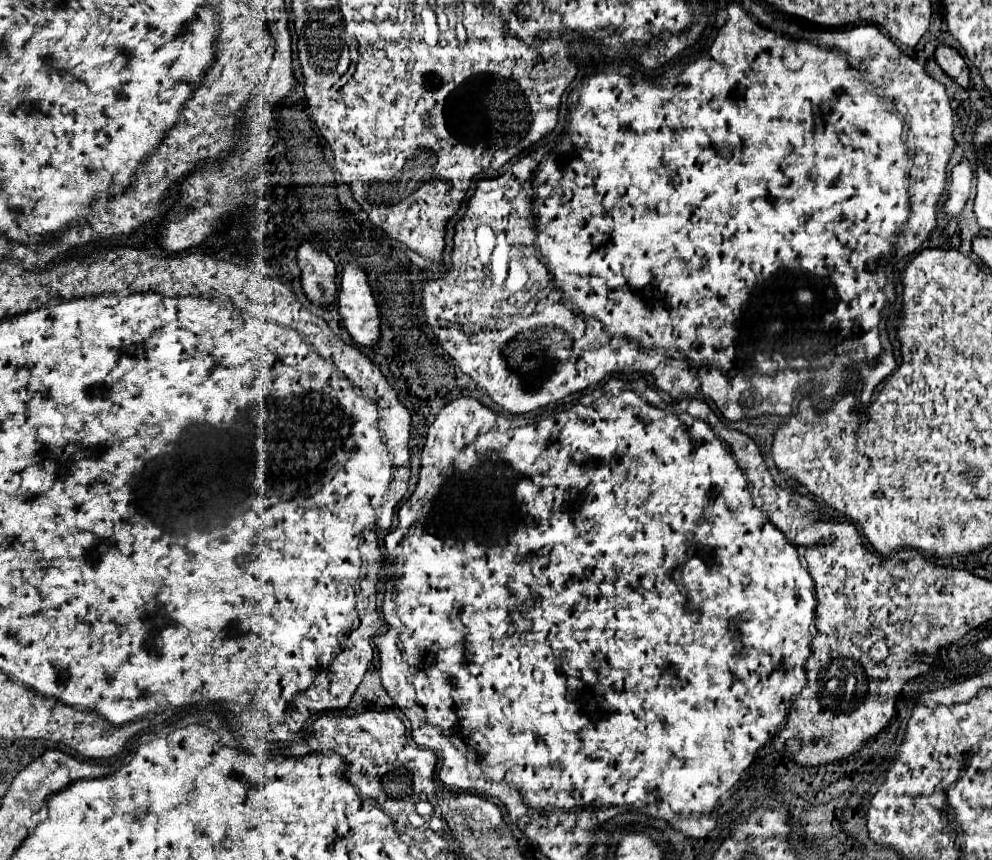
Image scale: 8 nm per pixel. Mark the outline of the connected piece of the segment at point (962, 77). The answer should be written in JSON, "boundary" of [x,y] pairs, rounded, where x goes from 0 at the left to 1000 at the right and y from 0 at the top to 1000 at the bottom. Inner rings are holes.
{"boundary":[[[945,53],[943,58],[943,72],[953,81],[955,88],[959,88],[967,100],[977,100],[977,79],[973,70],[967,65],[967,60],[959,53]]]}

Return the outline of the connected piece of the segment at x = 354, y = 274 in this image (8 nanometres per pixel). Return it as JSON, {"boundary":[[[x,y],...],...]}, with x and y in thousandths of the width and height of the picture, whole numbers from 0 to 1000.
{"boundary":[[[350,307],[344,319],[342,363],[346,367],[348,381],[352,384],[360,402],[364,405],[380,402],[384,393],[382,360],[370,330],[370,319],[356,307]]]}

